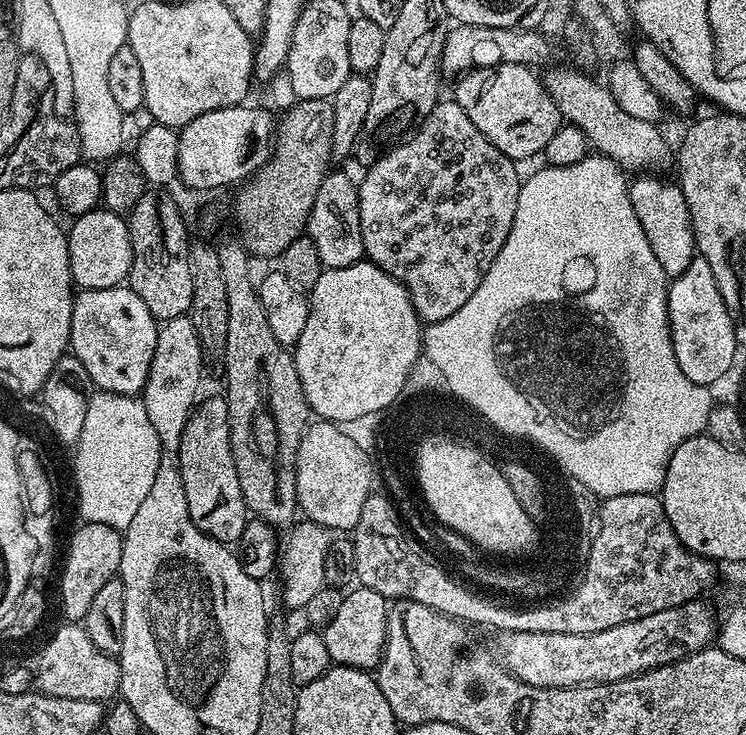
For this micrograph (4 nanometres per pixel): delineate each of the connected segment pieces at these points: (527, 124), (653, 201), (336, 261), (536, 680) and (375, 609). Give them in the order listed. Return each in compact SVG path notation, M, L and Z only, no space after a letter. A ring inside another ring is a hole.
M495 64L492 68L473 68L455 81L454 99L466 110L466 118L502 154L517 162L539 157L562 123L558 106L545 90L543 79L532 72L535 71L526 64Z
M640 174L629 183L628 197L630 206L634 206L634 214L638 214L638 222L642 222L642 230L646 230L646 242L650 242L650 250L654 250L654 258L662 262L662 270L669 278L675 278L690 266L697 256L696 239L692 233L690 210L686 206L686 198L682 194L679 183L667 184L659 180L656 174Z
M329 171L322 186L318 186L318 198L314 198L312 212L308 216L306 235L318 246L318 258L325 268L354 266L365 259L360 225L360 189L357 181L344 172Z
M697 598L680 604L677 608L658 610L638 618L634 622L622 622L622 626L610 626L610 630L598 630L598 634L532 634L513 632L507 637L508 648L512 651L512 660L516 663L514 674L522 682L535 688L578 688L589 684L609 684L637 676L639 672L649 672L651 668L673 664L713 643L718 632L718 620Z
M363 586L345 595L338 614L323 625L322 635L326 642L326 650L330 650L333 665L345 664L351 668L372 670L377 667L383 657L387 632L387 616L390 609L389 601L378 590L370 590Z

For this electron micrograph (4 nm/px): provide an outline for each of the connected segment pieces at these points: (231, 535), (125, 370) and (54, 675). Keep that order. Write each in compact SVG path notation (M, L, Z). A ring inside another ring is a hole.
M223 395L208 396L196 404L181 440L181 472L190 518L198 530L225 545L239 541L246 523L242 486L238 486L238 470L230 446L228 402Z
M98 290L77 291L72 301L68 342L71 355L86 366L86 374L90 374L99 391L136 396L143 391L150 372L158 341L158 321L146 310L146 302L142 302L138 294L129 291L126 298L128 300L104 300L108 298Z
M64 622L61 625L40 652L40 661L34 667L35 687L47 696L111 701L120 690L119 659L98 650L98 646L90 642L88 631L79 623Z

